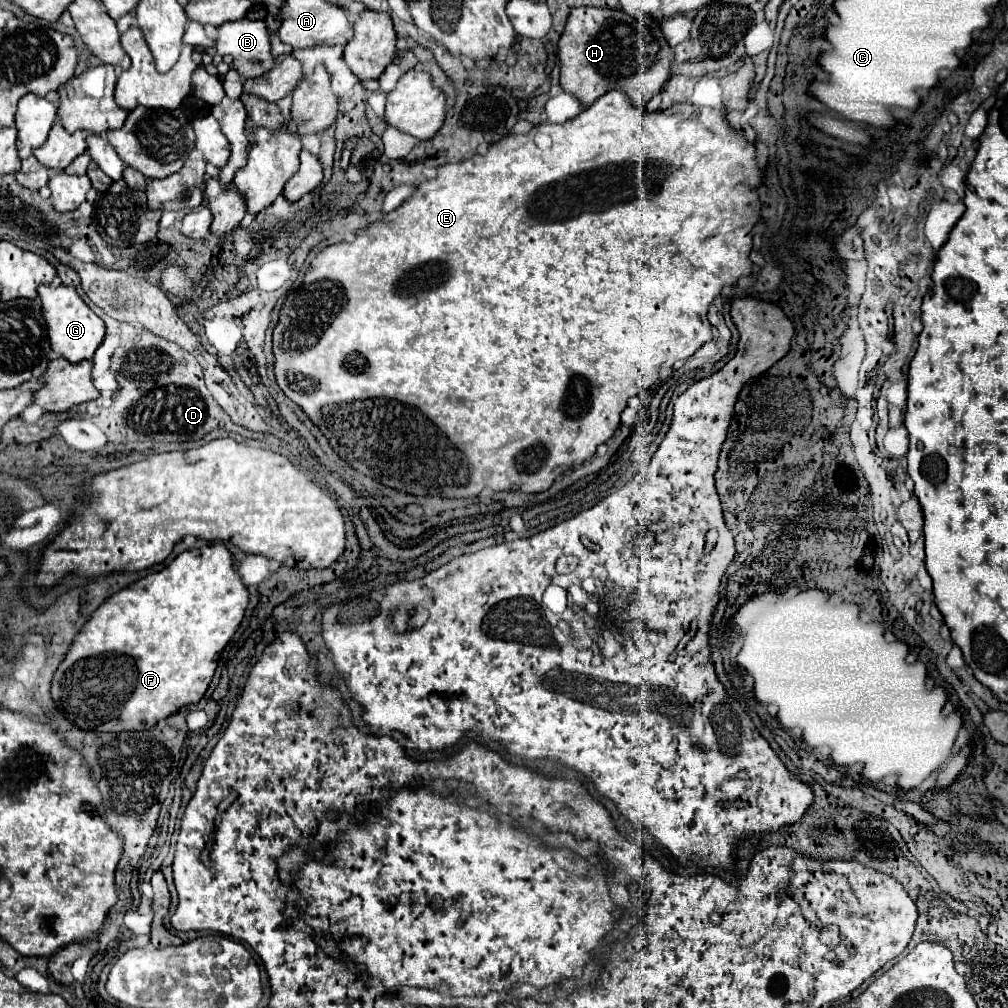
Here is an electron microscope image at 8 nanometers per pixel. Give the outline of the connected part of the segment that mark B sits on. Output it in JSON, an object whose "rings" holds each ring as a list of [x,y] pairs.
{"rings":[[[238,19],[222,23],[218,27],[216,53],[220,57],[232,57],[232,67],[246,79],[260,77],[274,67],[264,21]]]}

